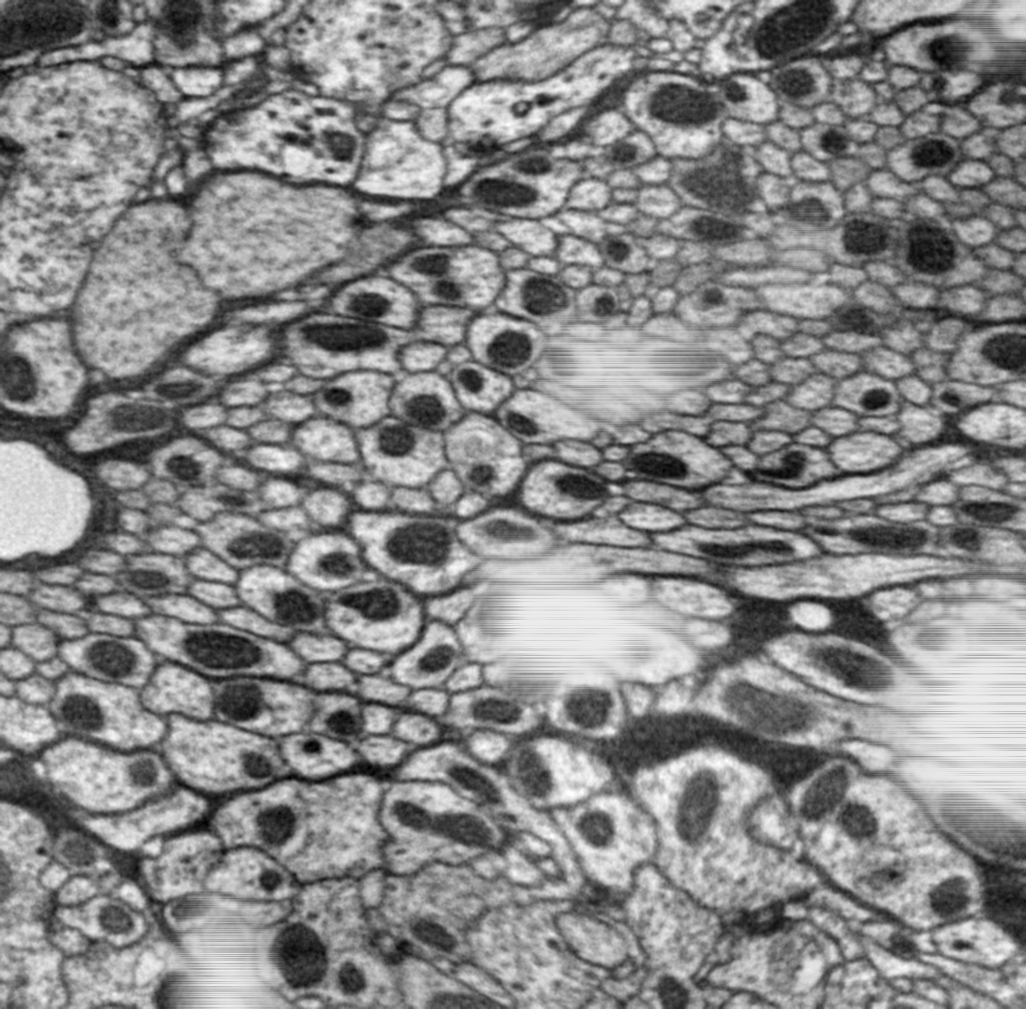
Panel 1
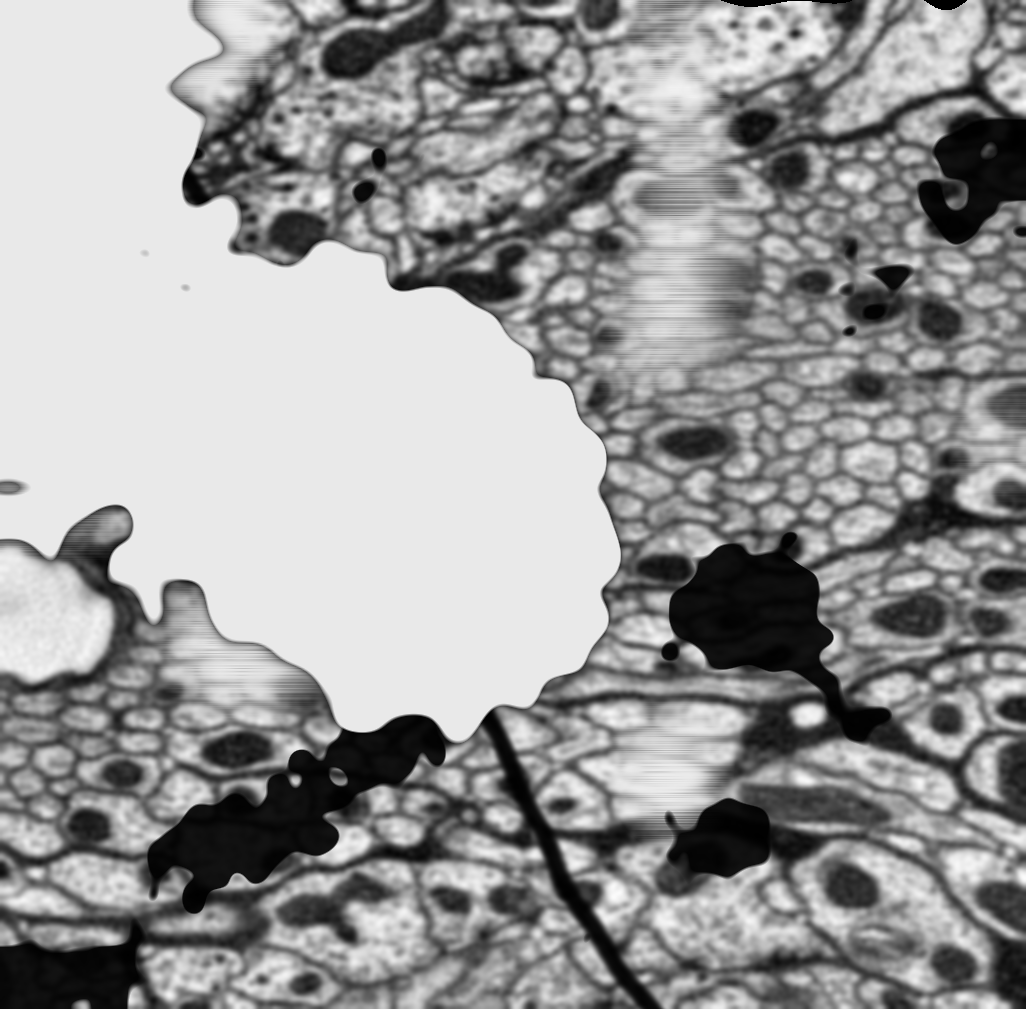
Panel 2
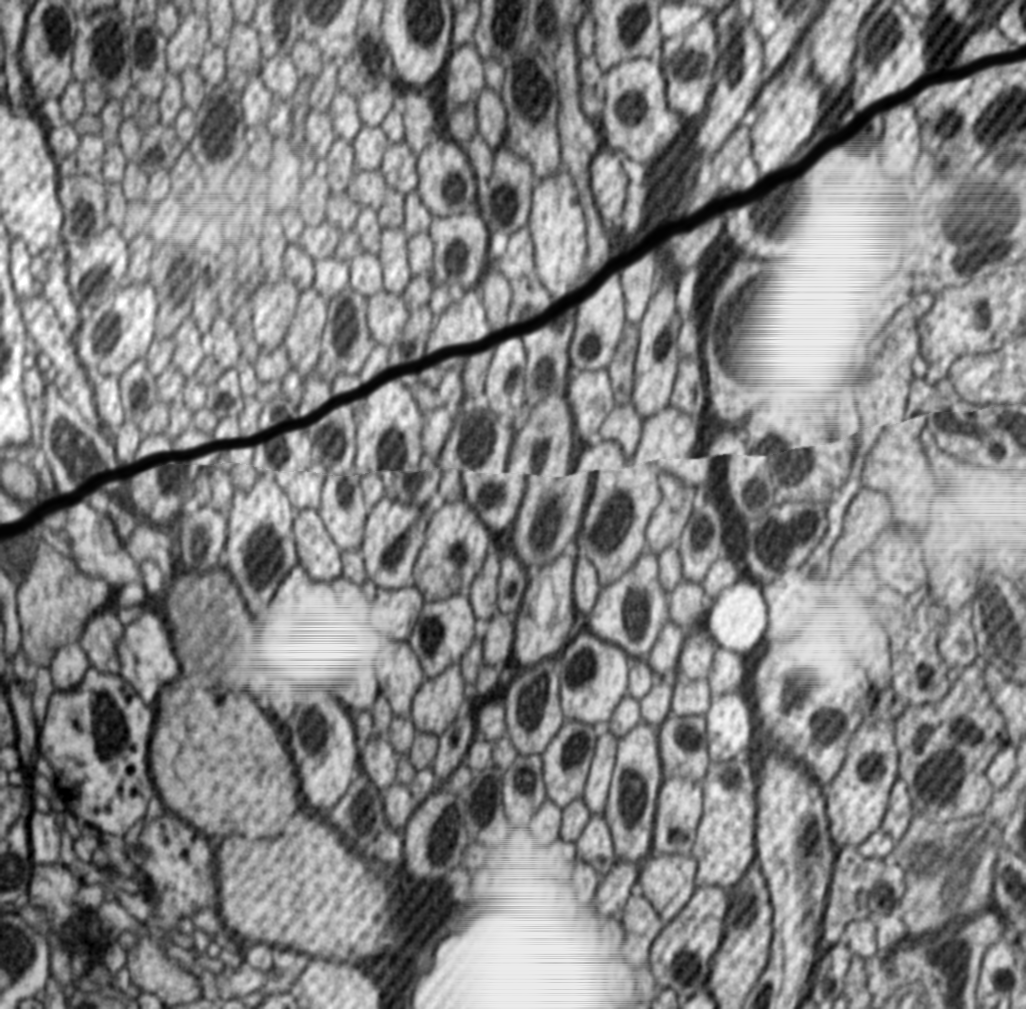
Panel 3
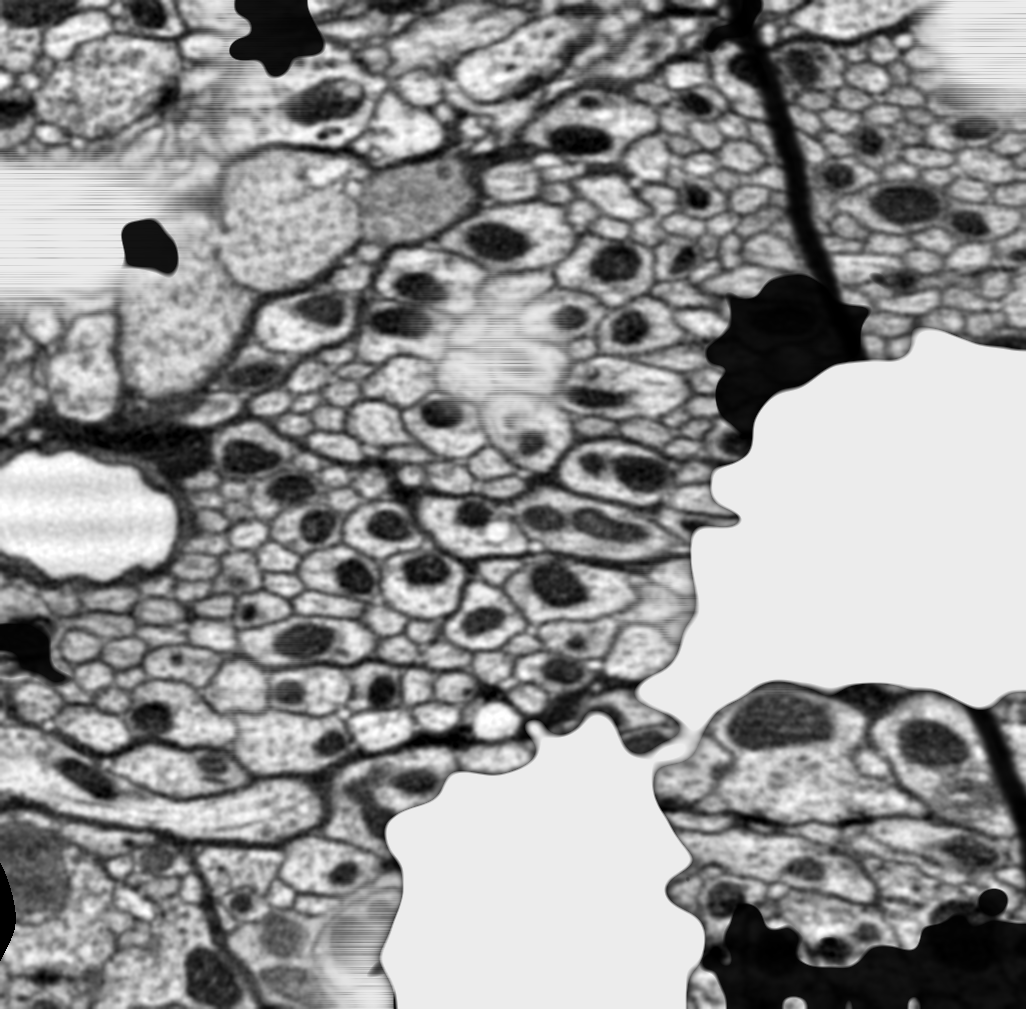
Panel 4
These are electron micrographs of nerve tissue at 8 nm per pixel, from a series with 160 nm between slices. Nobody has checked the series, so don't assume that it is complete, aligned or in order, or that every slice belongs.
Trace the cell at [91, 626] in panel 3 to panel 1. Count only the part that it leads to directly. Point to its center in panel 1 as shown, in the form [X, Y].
[432, 124]

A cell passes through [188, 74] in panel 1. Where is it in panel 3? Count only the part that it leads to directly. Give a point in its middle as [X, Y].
[46, 840]

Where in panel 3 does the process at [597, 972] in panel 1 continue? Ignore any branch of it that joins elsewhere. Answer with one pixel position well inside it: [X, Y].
[898, 558]

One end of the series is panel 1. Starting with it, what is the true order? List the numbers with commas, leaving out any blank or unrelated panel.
1, 2, 4, 3

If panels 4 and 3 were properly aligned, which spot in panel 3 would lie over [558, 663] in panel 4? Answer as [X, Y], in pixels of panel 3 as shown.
[685, 553]

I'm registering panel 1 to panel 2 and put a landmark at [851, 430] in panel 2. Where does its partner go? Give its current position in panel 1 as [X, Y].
[868, 367]

